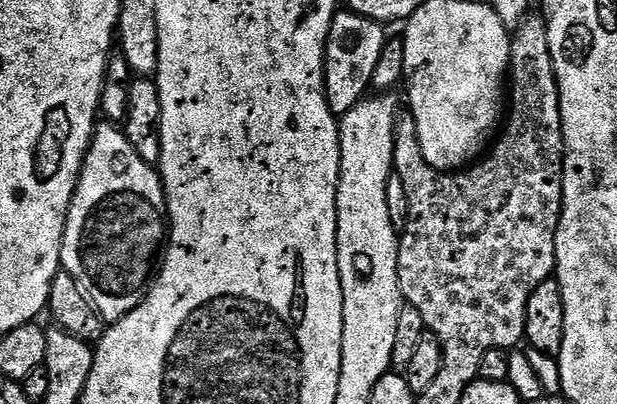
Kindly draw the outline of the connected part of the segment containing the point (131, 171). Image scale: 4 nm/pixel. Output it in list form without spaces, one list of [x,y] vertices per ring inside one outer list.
[[[98,124],[93,130],[93,142],[89,145],[77,180],[77,189],[73,192],[69,213],[65,217],[61,269],[72,275],[75,283],[79,283],[79,287],[96,307],[97,314],[106,323],[123,319],[135,307],[139,307],[142,294],[155,276],[159,254],[167,241],[168,215],[160,172],[139,159],[135,147],[131,147],[118,126],[116,129],[113,125]]]

